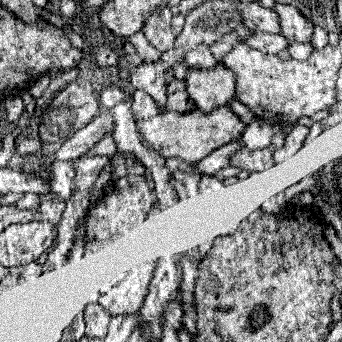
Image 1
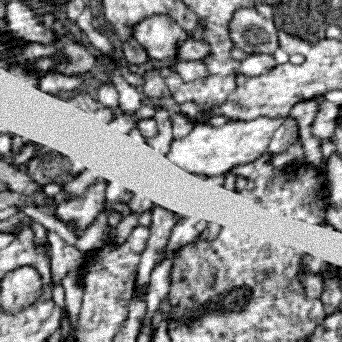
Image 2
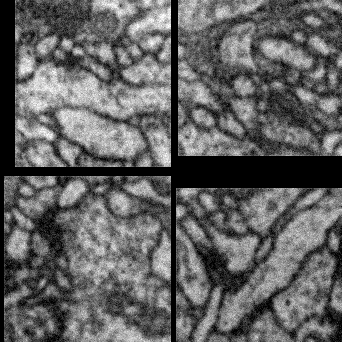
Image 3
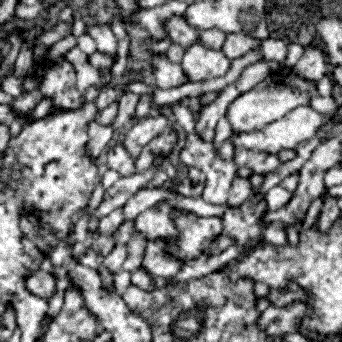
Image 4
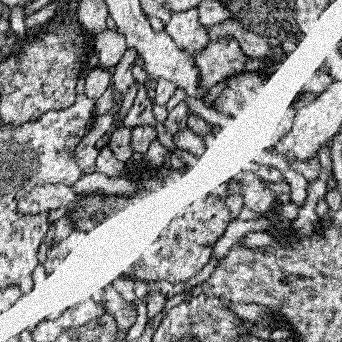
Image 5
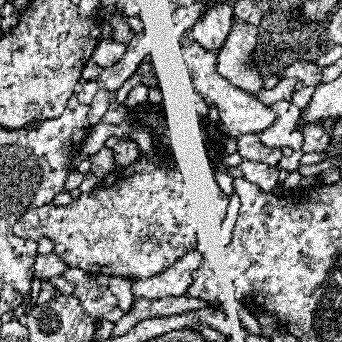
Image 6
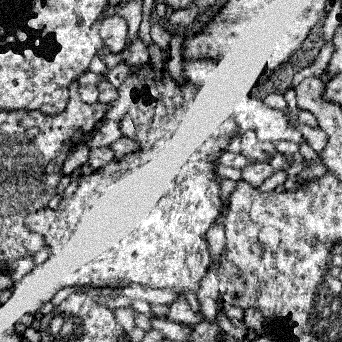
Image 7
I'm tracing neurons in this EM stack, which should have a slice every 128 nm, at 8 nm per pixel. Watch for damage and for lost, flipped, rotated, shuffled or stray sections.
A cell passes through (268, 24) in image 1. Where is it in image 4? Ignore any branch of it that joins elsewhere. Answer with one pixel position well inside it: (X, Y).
(245, 14)

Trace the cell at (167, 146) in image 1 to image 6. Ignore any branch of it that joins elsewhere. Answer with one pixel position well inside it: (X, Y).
(333, 102)

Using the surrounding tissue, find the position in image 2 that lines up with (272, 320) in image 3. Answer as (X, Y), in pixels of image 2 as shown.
(58, 334)

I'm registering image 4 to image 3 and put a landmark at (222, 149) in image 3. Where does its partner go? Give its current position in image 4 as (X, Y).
(126, 165)

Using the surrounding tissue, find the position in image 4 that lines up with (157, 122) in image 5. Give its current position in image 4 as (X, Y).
(168, 135)

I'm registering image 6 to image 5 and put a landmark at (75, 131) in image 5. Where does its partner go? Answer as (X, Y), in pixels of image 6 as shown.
(69, 142)

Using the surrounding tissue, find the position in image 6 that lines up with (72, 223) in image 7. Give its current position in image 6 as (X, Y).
(65, 227)

